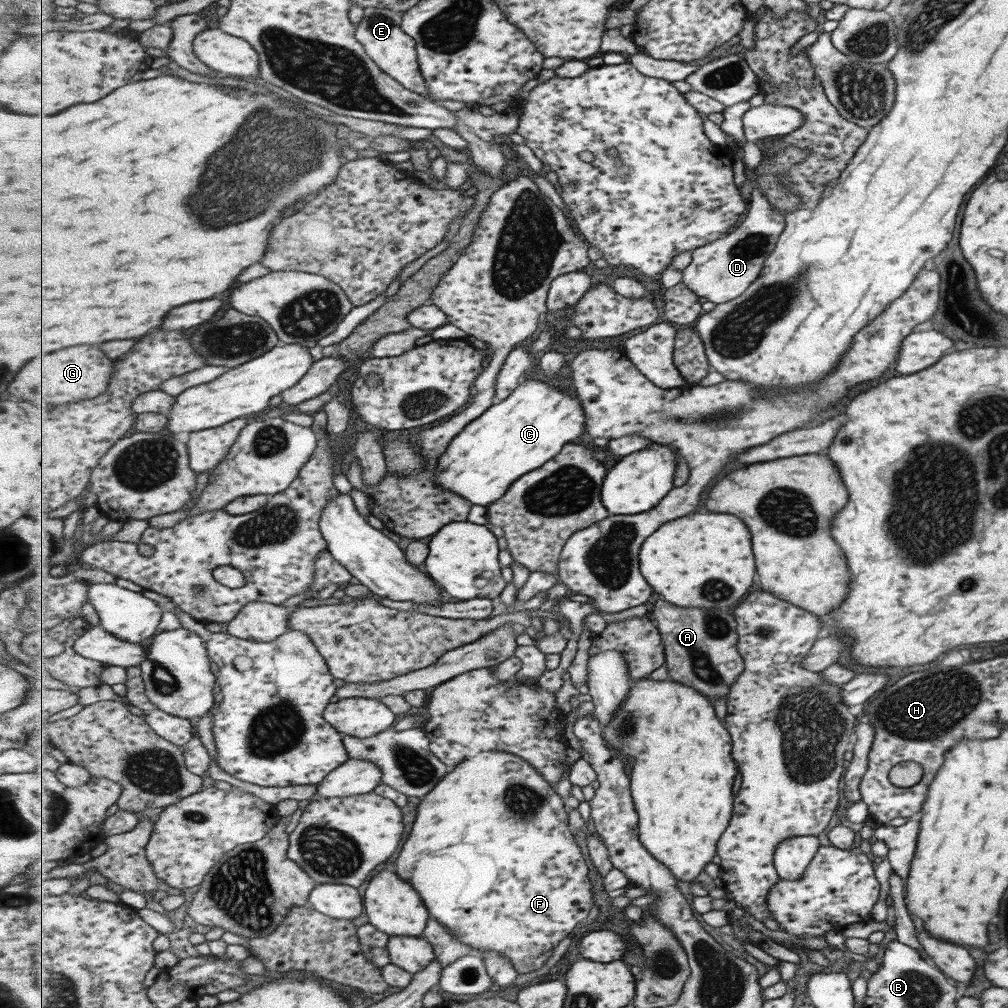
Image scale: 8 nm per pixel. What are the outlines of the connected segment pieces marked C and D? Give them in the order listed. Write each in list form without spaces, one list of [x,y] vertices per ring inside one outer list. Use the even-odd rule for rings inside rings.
[[[537,378],[526,379],[505,400],[494,404],[477,420],[467,424],[465,430],[449,444],[447,452],[441,456],[437,464],[435,481],[441,487],[467,497],[471,503],[487,508],[496,500],[503,498],[516,480],[528,472],[541,468],[554,459],[563,447],[587,433],[585,415],[586,408],[577,397],[577,393],[571,394],[567,390],[563,392],[553,384],[547,384]]]
[[[753,185],[751,192],[752,198],[744,221],[727,236],[695,249],[691,264],[682,271],[687,288],[715,305],[739,298],[757,280],[767,257],[777,247],[779,237],[787,226],[784,214],[772,206],[757,185]]]

